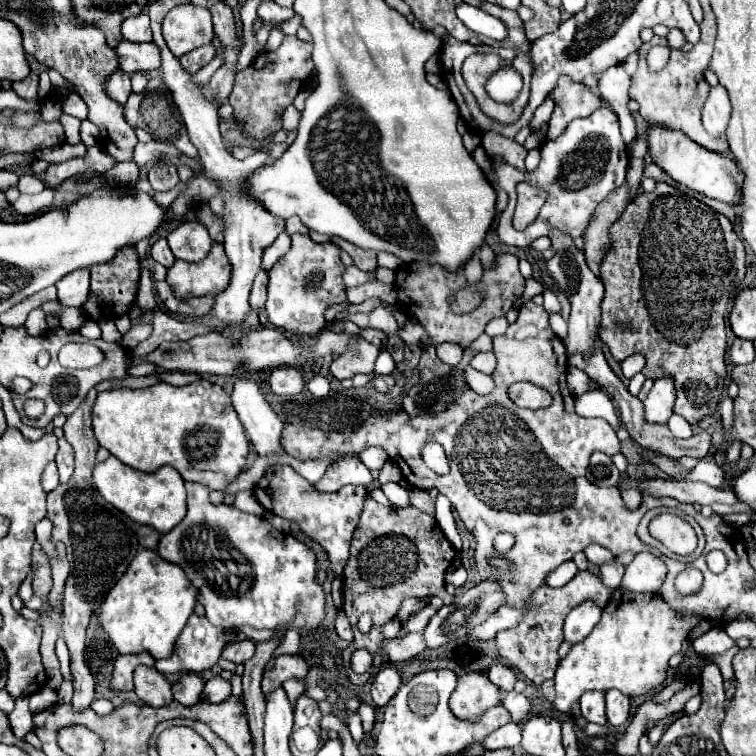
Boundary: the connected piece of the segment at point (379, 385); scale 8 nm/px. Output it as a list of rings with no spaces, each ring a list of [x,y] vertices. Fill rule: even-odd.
[[[376,376],[372,380],[372,384],[376,386],[376,390],[380,390],[382,394],[386,394],[386,392],[390,392],[394,388],[394,376]]]

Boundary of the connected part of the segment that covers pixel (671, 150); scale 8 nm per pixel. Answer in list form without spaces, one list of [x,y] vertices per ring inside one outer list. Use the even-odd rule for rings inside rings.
[[[648,124],[648,136],[646,136],[648,144],[650,144],[650,156],[656,164],[660,164],[660,168],[678,184],[696,190],[708,198],[726,202],[726,204],[740,204],[742,194],[742,182],[744,182],[744,174],[738,168],[738,164],[722,154],[716,154],[712,150],[702,148],[700,144],[692,142],[688,136],[684,136],[682,132],[676,130],[668,130],[660,124]]]

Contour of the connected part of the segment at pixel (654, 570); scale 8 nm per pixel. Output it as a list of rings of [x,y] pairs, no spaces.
[[[640,552],[626,566],[622,588],[630,592],[658,592],[666,578],[666,572],[668,568],[658,556],[650,552]]]

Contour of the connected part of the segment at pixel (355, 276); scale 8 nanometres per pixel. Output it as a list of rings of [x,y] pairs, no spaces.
[[[350,266],[350,268],[344,272],[344,284],[346,284],[348,288],[350,288],[350,286],[364,284],[364,282],[368,282],[368,280],[372,280],[372,278],[370,278],[370,274],[360,272],[356,266]]]

